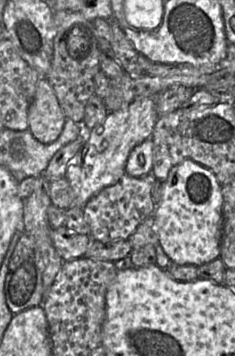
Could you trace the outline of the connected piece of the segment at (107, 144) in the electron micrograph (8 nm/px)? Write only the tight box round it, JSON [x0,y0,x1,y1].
[66,97,158,208]

